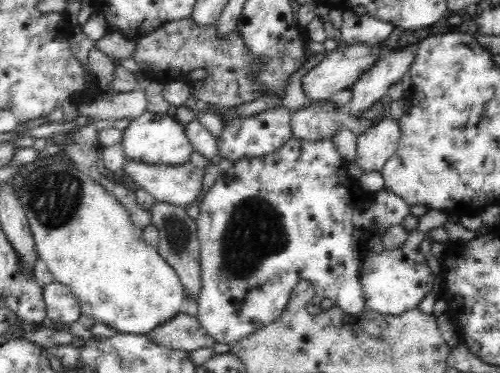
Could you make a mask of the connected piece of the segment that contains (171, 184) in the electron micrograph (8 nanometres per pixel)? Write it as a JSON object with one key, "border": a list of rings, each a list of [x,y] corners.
{"border":[[[125,161],[123,171],[126,175],[126,182],[132,187],[140,187],[148,191],[156,202],[166,202],[170,205],[185,207],[192,203],[202,189],[202,178],[204,169],[197,168],[190,161],[184,161],[180,165],[148,164],[142,161]]]}

